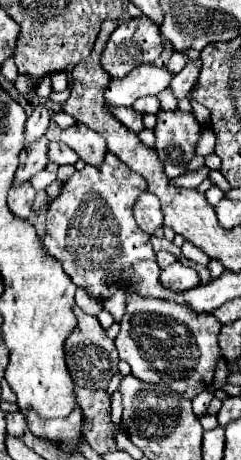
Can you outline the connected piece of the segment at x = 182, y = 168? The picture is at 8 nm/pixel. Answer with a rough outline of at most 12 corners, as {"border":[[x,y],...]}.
{"border":[[157,113],[157,153],[173,179],[201,139],[193,113]]}

